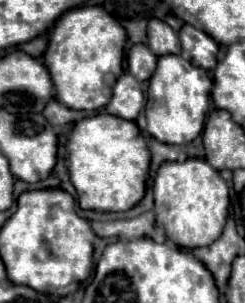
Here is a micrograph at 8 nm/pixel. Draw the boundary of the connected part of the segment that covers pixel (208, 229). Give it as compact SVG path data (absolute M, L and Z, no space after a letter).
M189 158L185 162L165 162L157 170L155 184L155 214L157 224L165 230L165 236L179 248L197 248L213 244L225 226L229 210L229 188L215 168L201 158Z

